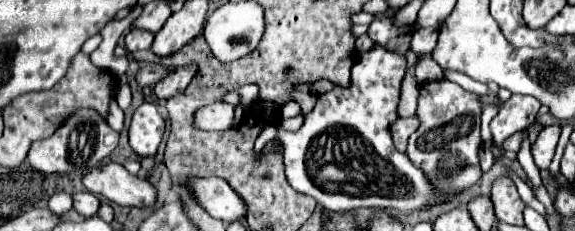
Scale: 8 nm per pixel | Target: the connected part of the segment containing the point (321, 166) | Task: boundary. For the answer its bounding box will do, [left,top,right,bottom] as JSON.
[254,44,435,212]

